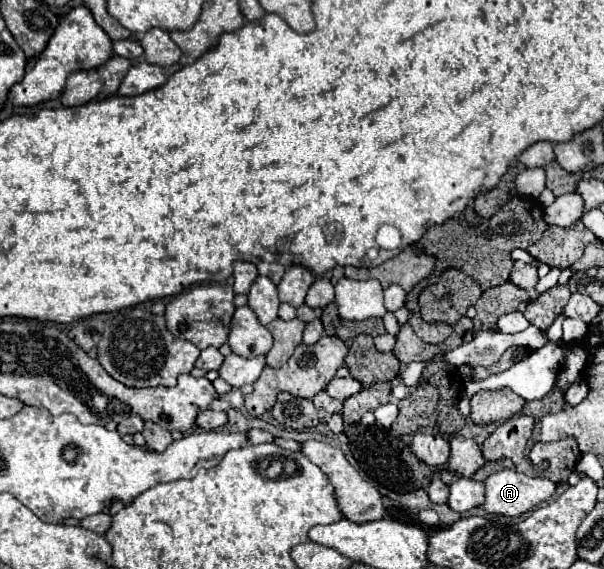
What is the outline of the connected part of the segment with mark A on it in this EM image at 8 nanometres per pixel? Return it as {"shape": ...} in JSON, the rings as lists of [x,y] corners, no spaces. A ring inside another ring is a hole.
{"shape":[[[502,469],[492,473],[486,481],[484,509],[496,515],[520,517],[536,505],[552,497],[556,485],[550,479],[528,477],[516,469]]]}

